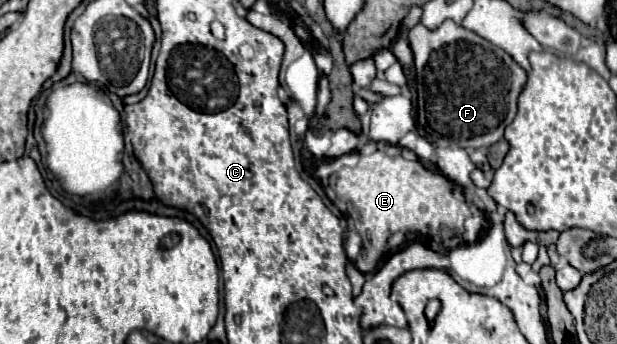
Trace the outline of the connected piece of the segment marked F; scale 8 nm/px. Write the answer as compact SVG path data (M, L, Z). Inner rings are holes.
M454 22L436 30L416 24L410 30L410 48L416 66L418 126L424 128L428 138L452 140L462 148L496 144L516 116L516 102L528 80L524 68L502 48Z

